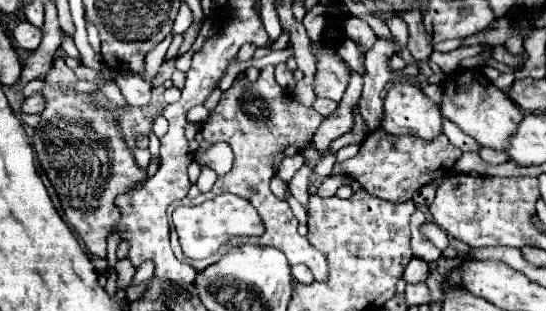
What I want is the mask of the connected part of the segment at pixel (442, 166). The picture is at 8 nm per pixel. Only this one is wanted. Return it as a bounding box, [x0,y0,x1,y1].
[333,129,461,203]

